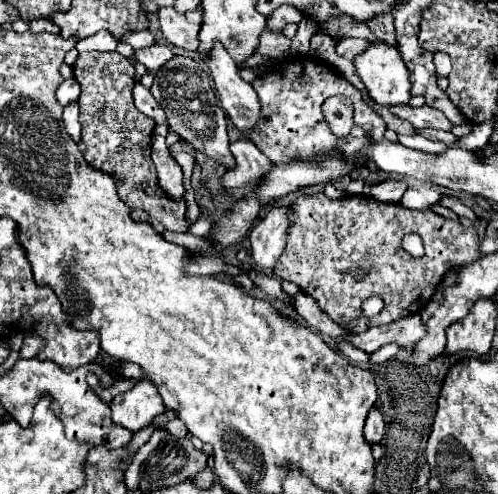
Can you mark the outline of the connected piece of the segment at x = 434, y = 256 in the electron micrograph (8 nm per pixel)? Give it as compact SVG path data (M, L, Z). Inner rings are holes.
M316 192L302 194L292 202L288 244L284 254L278 258L278 264L274 266L274 276L296 282L302 288L302 292L312 296L334 322L346 324L346 328L358 334L368 326L388 324L410 312L420 312L430 302L446 272L456 270L460 266L468 266L480 258L480 238L474 226L464 228L460 222L442 218L428 208L410 210L402 204L386 204L366 196L344 196L338 200L330 200L322 192ZM406 232L416 232L422 236L426 248L426 254L422 258L412 258L402 248L402 236ZM370 296L380 296L384 300L384 308L372 320L366 318L362 312L362 302Z

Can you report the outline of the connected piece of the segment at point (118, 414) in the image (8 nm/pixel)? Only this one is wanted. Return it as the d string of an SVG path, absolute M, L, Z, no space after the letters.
M140 380L130 392L118 394L112 404L112 418L118 426L136 432L148 426L156 416L166 412L166 406L158 394L158 388L150 380Z

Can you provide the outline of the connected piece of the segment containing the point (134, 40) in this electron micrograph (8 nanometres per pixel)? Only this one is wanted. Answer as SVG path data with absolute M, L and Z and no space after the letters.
M144 30L144 32L126 32L122 36L122 42L130 44L134 50L138 50L138 48L152 46L154 44L154 38L152 38L152 34L148 30Z

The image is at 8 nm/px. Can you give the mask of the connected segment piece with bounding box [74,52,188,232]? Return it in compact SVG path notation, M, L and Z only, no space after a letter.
M82 52L78 56L74 64L74 78L82 86L78 98L82 140L78 142L78 148L90 166L106 174L114 174L118 182L118 194L126 206L148 212L152 218L160 220L166 230L186 232L188 226L184 222L184 200L170 200L156 180L154 162L150 158L152 130L156 124L134 106L134 74L136 68L120 52Z

